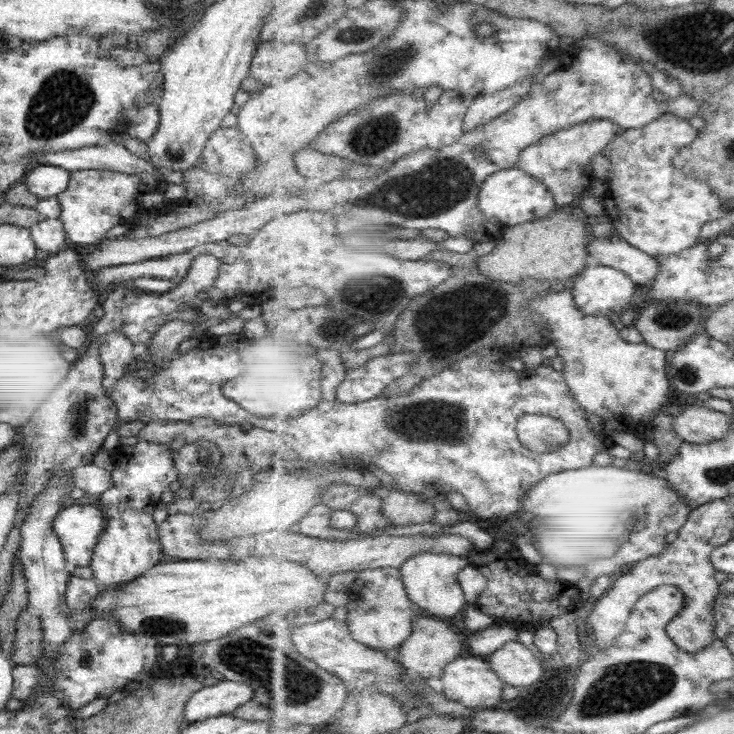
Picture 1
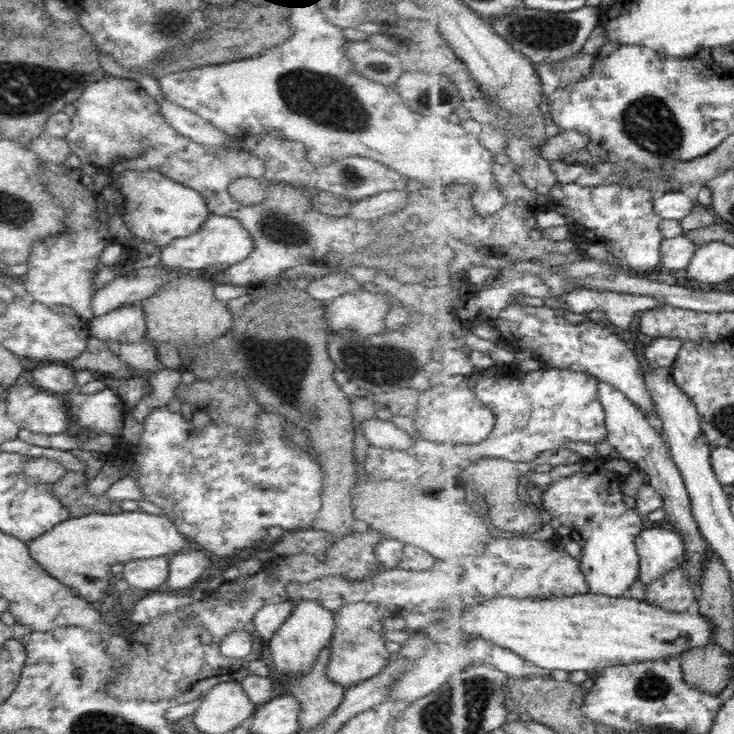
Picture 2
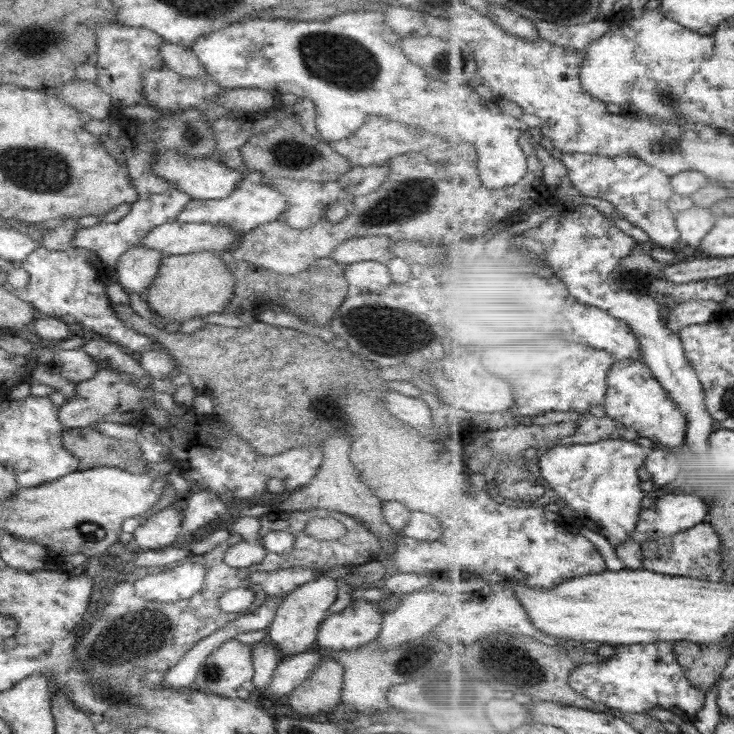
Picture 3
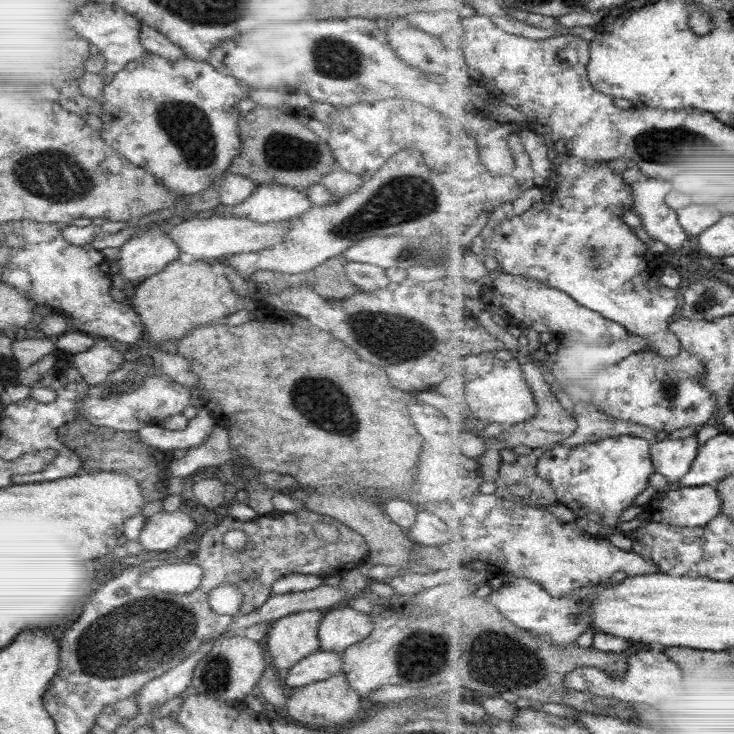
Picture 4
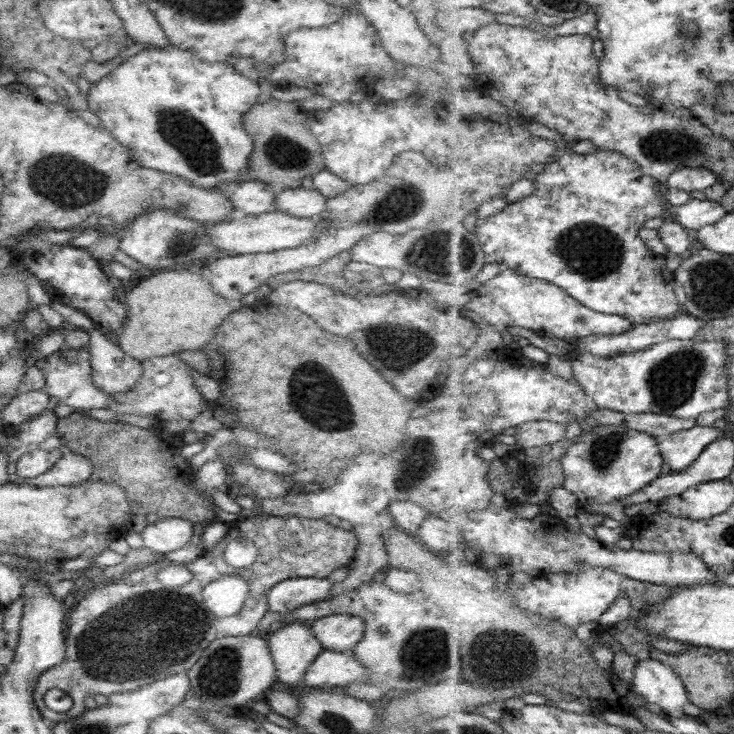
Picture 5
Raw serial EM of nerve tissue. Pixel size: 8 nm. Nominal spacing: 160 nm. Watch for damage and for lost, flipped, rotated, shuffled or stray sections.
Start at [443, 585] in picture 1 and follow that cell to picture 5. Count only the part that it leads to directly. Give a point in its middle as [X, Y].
[292, 647]

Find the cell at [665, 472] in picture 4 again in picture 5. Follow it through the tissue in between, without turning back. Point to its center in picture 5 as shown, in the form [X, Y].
[681, 450]

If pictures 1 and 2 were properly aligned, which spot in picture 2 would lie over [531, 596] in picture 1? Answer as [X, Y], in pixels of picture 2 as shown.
[202, 637]

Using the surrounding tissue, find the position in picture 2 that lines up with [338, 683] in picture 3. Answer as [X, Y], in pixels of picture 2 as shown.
[341, 719]

